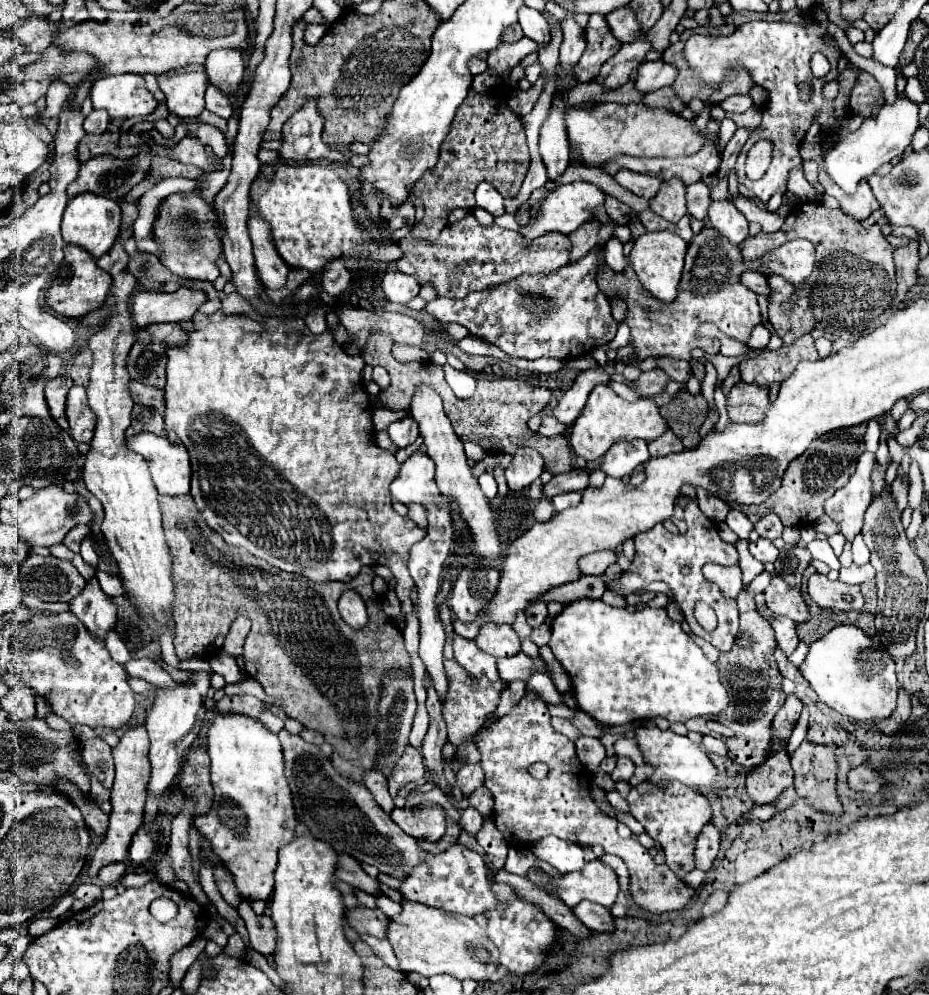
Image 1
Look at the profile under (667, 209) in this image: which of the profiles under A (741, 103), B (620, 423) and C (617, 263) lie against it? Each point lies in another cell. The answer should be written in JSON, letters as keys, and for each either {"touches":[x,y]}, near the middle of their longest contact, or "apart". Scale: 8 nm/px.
{"A":"apart","B":"apart","C":"apart"}

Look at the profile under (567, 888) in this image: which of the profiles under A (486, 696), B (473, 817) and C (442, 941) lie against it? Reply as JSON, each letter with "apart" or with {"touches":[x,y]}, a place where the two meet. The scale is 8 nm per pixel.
{"A":"apart","B":"apart","C":"apart"}

